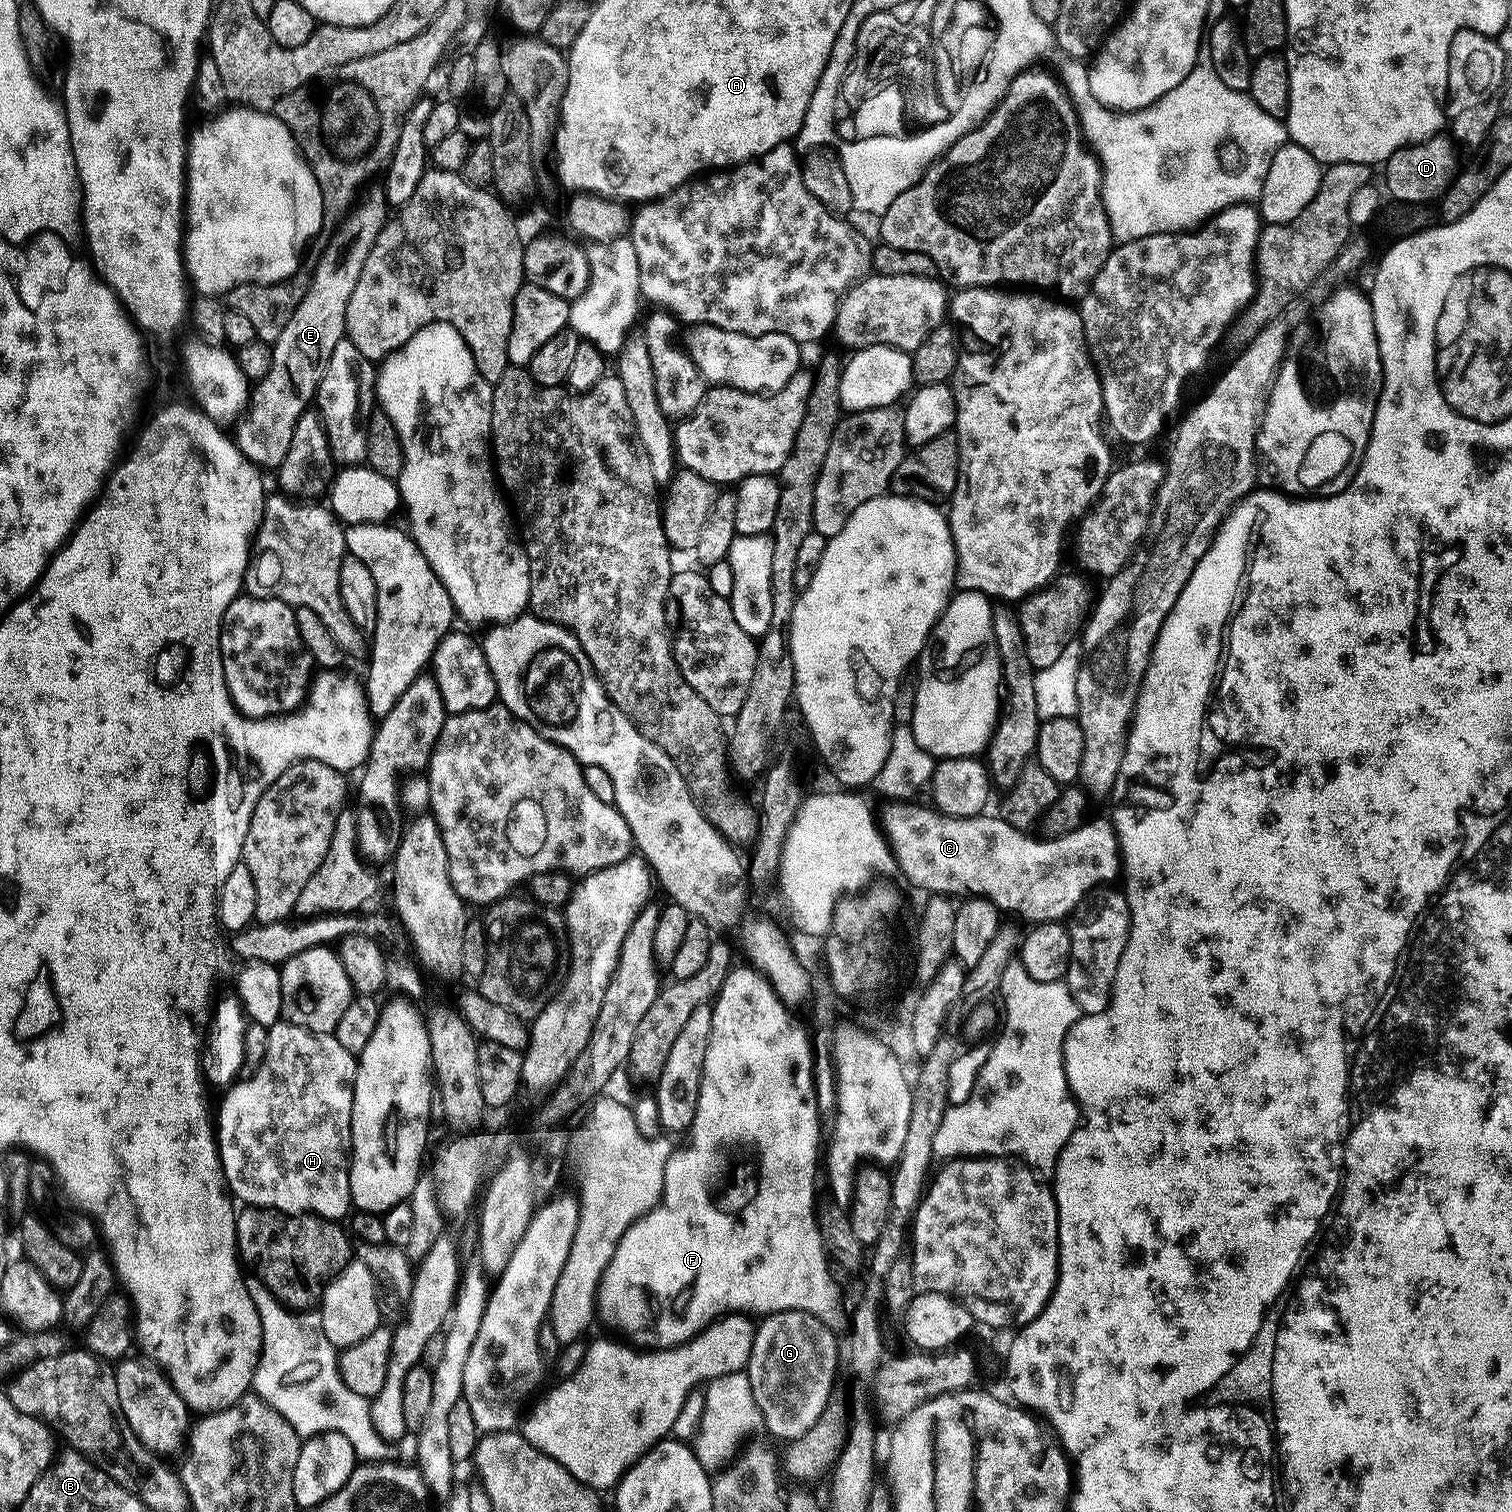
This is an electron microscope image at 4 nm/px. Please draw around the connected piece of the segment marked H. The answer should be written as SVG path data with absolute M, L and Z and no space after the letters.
M287 1022L274 1024L268 1029L266 1052L260 1063L255 1065L253 1072L256 1073L237 1079L223 1093L224 1101L220 1104L220 1120L218 1116L220 1161L224 1167L224 1183L237 1201L244 1200L240 1202L248 1206L271 1208L275 1212L285 1212L288 1215L311 1214L337 1222L343 1221L344 1215L344 1219L349 1215L353 1207L348 1166L352 1154L352 1087L356 1085L356 1062L357 1057L350 1050L345 1050L335 1035L307 1032L302 1026L294 1026Z

